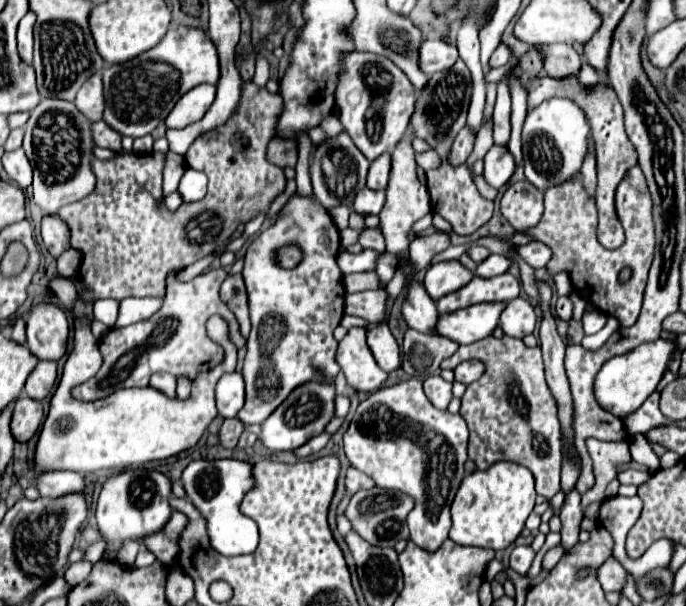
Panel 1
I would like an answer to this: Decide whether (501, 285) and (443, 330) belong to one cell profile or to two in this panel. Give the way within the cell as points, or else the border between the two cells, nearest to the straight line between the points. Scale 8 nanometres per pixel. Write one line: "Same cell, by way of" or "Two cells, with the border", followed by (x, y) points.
Two cells, with the border (439, 315), (451, 314), (452, 312), (457, 312), (459, 309), (469, 308), (474, 304), (502, 302), (507, 303)

